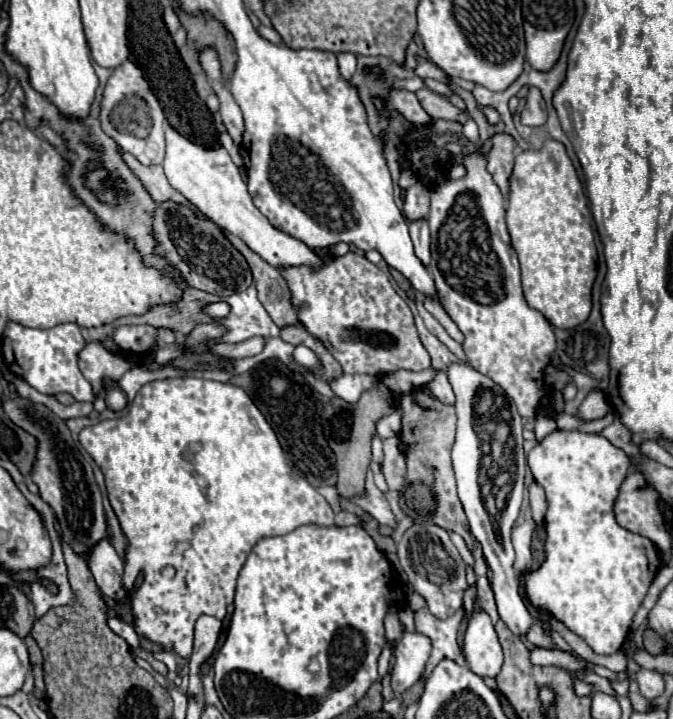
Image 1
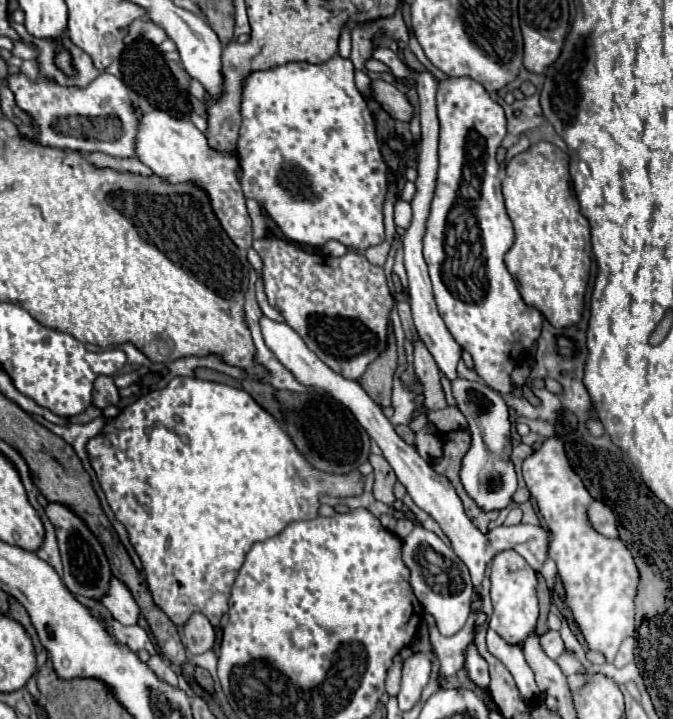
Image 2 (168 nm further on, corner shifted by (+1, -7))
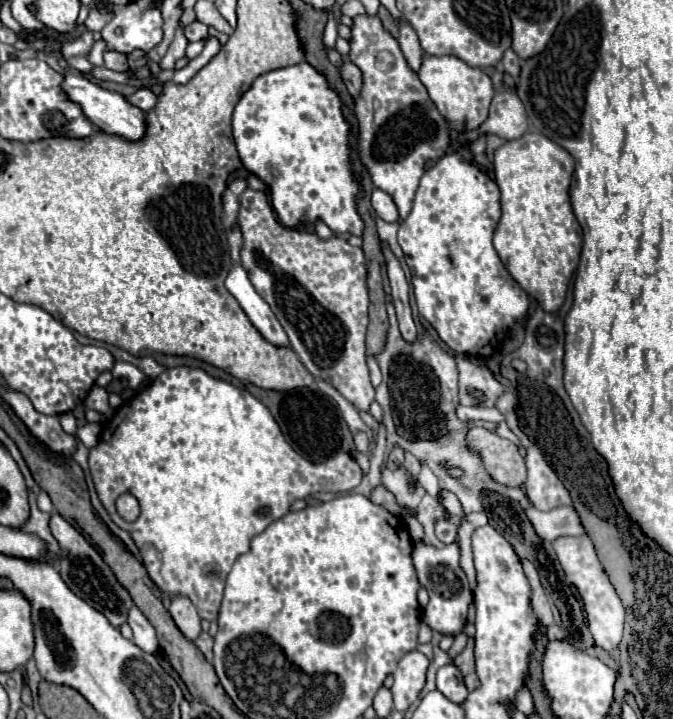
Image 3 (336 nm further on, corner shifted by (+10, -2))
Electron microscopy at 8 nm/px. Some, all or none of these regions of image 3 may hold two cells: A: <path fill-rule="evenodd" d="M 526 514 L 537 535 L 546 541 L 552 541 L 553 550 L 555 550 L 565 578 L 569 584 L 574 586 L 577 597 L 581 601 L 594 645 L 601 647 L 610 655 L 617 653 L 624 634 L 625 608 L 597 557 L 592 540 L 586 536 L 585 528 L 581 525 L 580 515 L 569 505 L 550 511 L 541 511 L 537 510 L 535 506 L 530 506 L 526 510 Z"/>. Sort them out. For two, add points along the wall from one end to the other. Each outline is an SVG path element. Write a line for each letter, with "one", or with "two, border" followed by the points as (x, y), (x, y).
A: two, border (585, 534), (559, 536), (552, 542)

